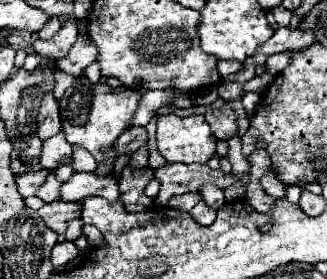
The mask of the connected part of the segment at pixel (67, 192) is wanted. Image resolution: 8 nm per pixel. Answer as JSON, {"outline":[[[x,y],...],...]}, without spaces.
{"outline":[[[73,174],[67,182],[59,188],[61,200],[73,200],[81,202],[87,196],[103,196],[109,202],[115,202],[119,198],[119,184],[115,176],[95,176],[95,174]]]}

